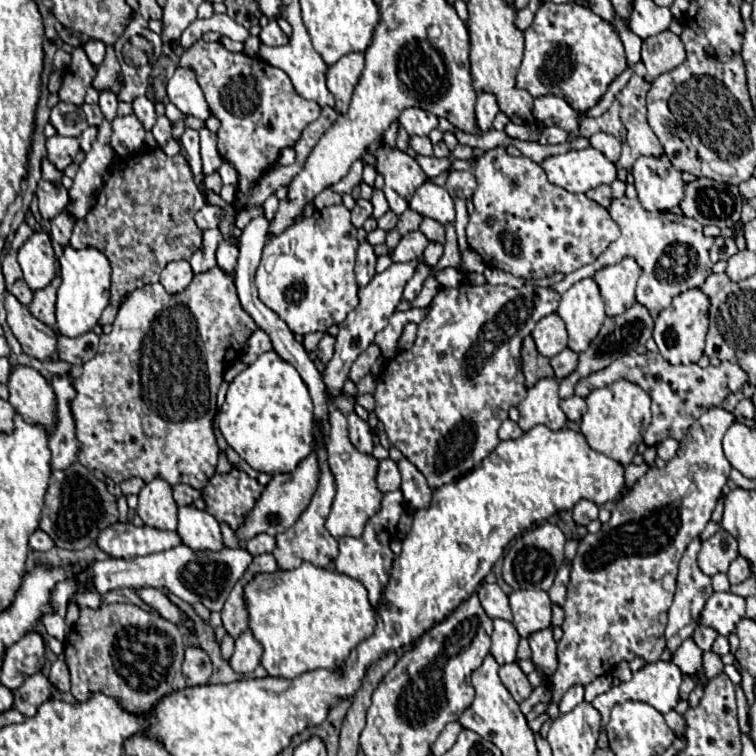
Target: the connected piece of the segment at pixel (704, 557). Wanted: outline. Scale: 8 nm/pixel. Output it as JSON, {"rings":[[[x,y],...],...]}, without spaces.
{"rings":[[[719,530],[707,542],[701,544],[701,550],[699,550],[699,568],[707,576],[713,576],[717,572],[727,572],[729,564],[737,556],[739,556],[737,540],[729,532]]]}

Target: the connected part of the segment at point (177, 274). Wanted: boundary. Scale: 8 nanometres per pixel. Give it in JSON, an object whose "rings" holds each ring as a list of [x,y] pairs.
{"rings":[[[179,260],[179,262],[169,262],[165,266],[165,270],[161,272],[161,284],[169,294],[179,294],[183,292],[189,282],[193,280],[193,272],[187,260]]]}

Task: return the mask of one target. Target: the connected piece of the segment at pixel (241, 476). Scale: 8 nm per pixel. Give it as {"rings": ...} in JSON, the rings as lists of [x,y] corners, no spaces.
{"rings":[[[235,466],[227,474],[215,472],[201,490],[207,504],[205,512],[215,516],[217,522],[229,524],[231,530],[237,530],[245,522],[245,516],[255,508],[263,488],[263,484]]]}

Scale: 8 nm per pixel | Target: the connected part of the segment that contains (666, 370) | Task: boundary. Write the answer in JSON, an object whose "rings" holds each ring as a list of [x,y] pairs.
{"rings":[[[645,352],[645,354],[625,354],[617,358],[611,366],[587,378],[581,378],[575,386],[575,394],[581,398],[587,398],[591,390],[603,388],[605,384],[611,384],[619,378],[625,378],[641,386],[651,396],[653,420],[643,436],[643,442],[647,446],[655,446],[663,442],[665,438],[673,438],[681,442],[685,432],[693,424],[693,420],[697,420],[697,416],[705,414],[709,408],[723,406],[723,400],[731,394],[731,390],[741,388],[747,382],[745,372],[737,364],[731,364],[731,362],[721,362],[721,366],[707,366],[707,368],[701,368],[697,364],[673,366],[659,352]]]}

